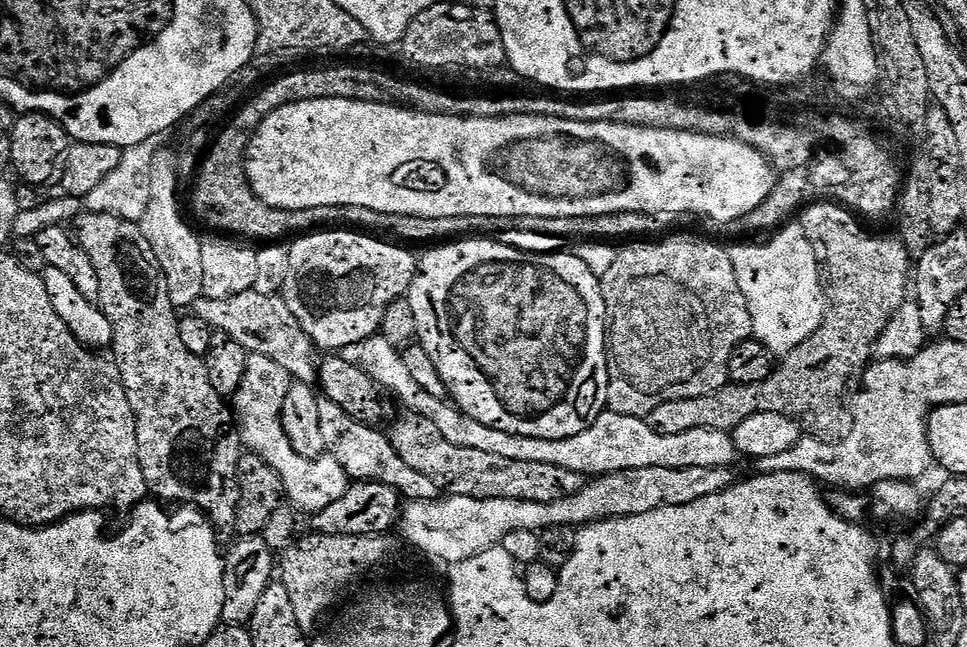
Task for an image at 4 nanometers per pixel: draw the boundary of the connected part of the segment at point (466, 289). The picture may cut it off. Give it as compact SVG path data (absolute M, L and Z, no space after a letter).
M466 238L431 248L434 249L424 256L422 254L417 261L416 276L407 300L417 322L417 341L422 344L431 362L438 366L455 407L481 424L530 438L565 440L574 438L574 434L580 434L590 427L608 406L608 311L600 289L601 277L597 273L595 276L586 261L571 256L568 250L525 252L519 246L492 238Z

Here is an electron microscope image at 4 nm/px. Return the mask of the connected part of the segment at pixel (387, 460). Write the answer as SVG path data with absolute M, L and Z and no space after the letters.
M326 395L317 397L319 421L325 453L338 462L353 481L376 481L388 485L400 493L407 501L430 501L439 499L440 491L437 485L421 474L411 469L395 450L387 435L375 425L358 422L336 402Z

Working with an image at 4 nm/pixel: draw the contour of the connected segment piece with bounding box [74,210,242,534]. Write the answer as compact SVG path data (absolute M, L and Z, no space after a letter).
M84 210L74 221L74 235L76 243L86 250L90 262L94 262L94 274L98 274L98 303L106 318L110 318L110 352L115 364L120 367L120 377L134 410L138 458L142 462L142 474L146 478L149 493L157 501L169 500L176 504L172 506L191 506L195 511L204 513L215 531L217 528L220 532L235 533L240 497L240 487L236 481L242 455L240 433L234 427L234 416L229 405L228 408L224 405L227 404L225 397L220 396L210 382L207 363L191 353L182 342L179 333L181 317L178 309L171 304L167 278L153 247L146 240L139 223L110 213Z

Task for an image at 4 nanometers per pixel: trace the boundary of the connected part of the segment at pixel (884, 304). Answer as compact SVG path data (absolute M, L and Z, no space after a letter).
M812 202L807 205L799 213L798 223L802 226L802 230L806 234L806 238L810 242L810 246L814 250L816 260L820 263L820 270L823 279L826 281L826 303L824 305L824 317L822 318L822 326L818 326L818 330L807 340L802 342L802 346L798 346L793 352L789 352L777 363L776 370L770 374L770 378L766 378L762 382L754 382L753 384L733 384L729 383L722 390L714 390L714 394L702 394L702 398L686 398L679 399L678 402L666 402L652 410L650 415L646 417L648 425L655 433L658 434L684 434L687 430L718 430L719 432L731 433L732 429L737 428L742 422L746 422L746 418L750 418L750 414L782 414L786 418L796 421L801 429L809 436L815 436L817 440L825 442L835 442L844 440L852 429L853 413L848 413L848 391L852 388L852 383L859 381L864 375L864 369L868 367L874 356L874 349L878 338L882 334L882 330L886 330L886 326L890 322L890 318L894 313L906 303L904 296L908 292L908 284L910 288L910 270L908 274L908 253L909 249L898 239L891 240L888 236L871 236L862 225L861 221L849 209L835 202Z

